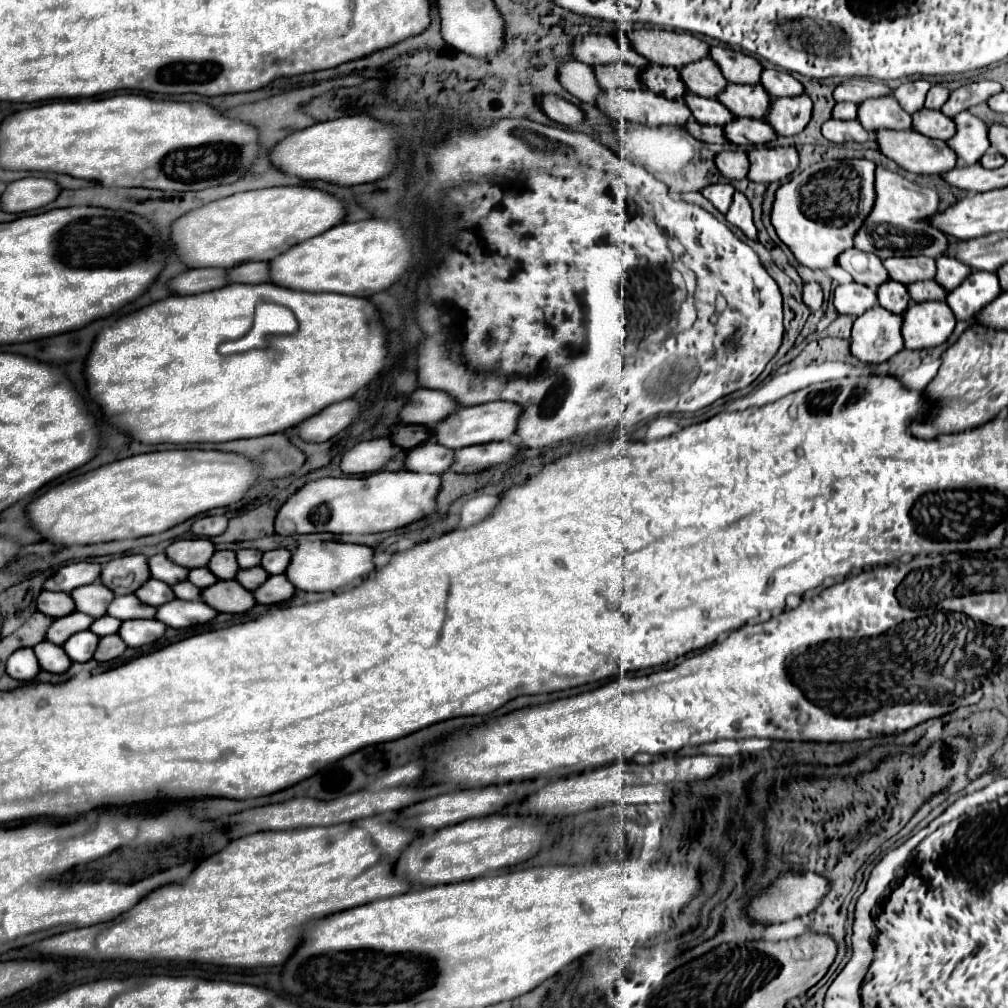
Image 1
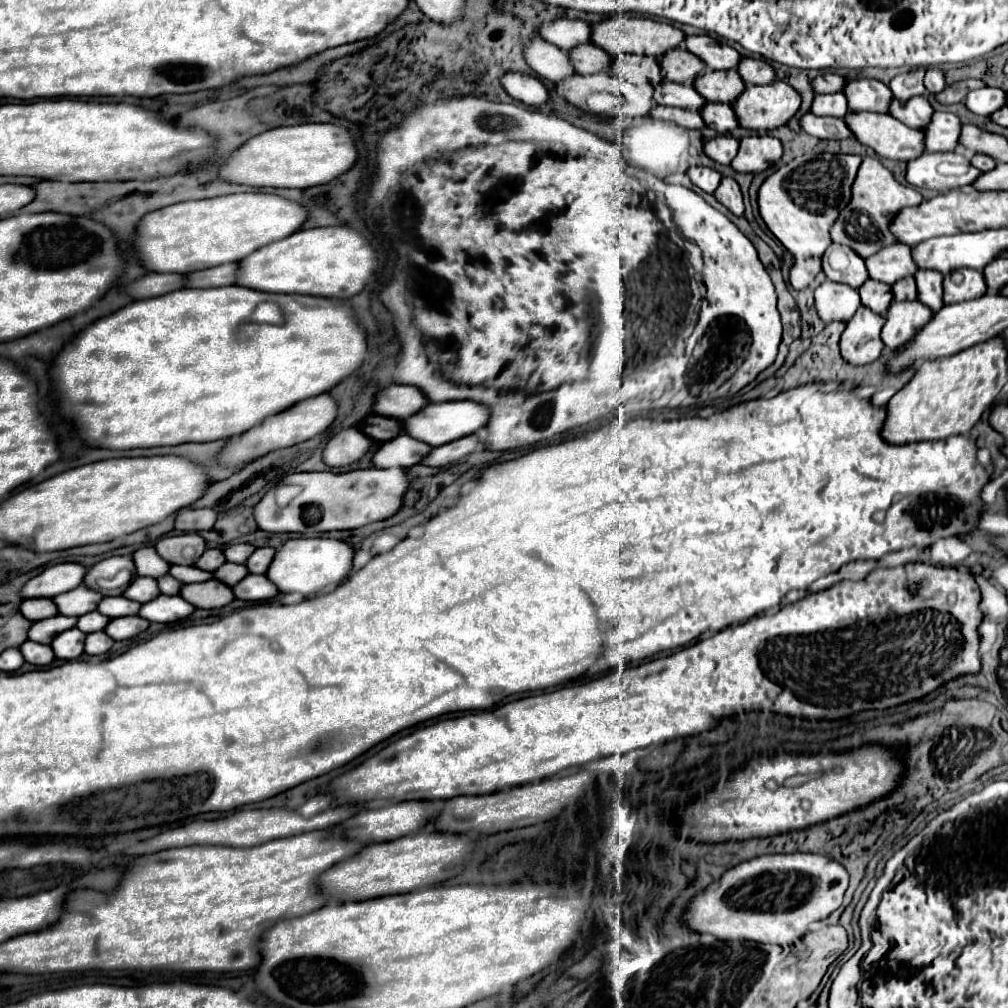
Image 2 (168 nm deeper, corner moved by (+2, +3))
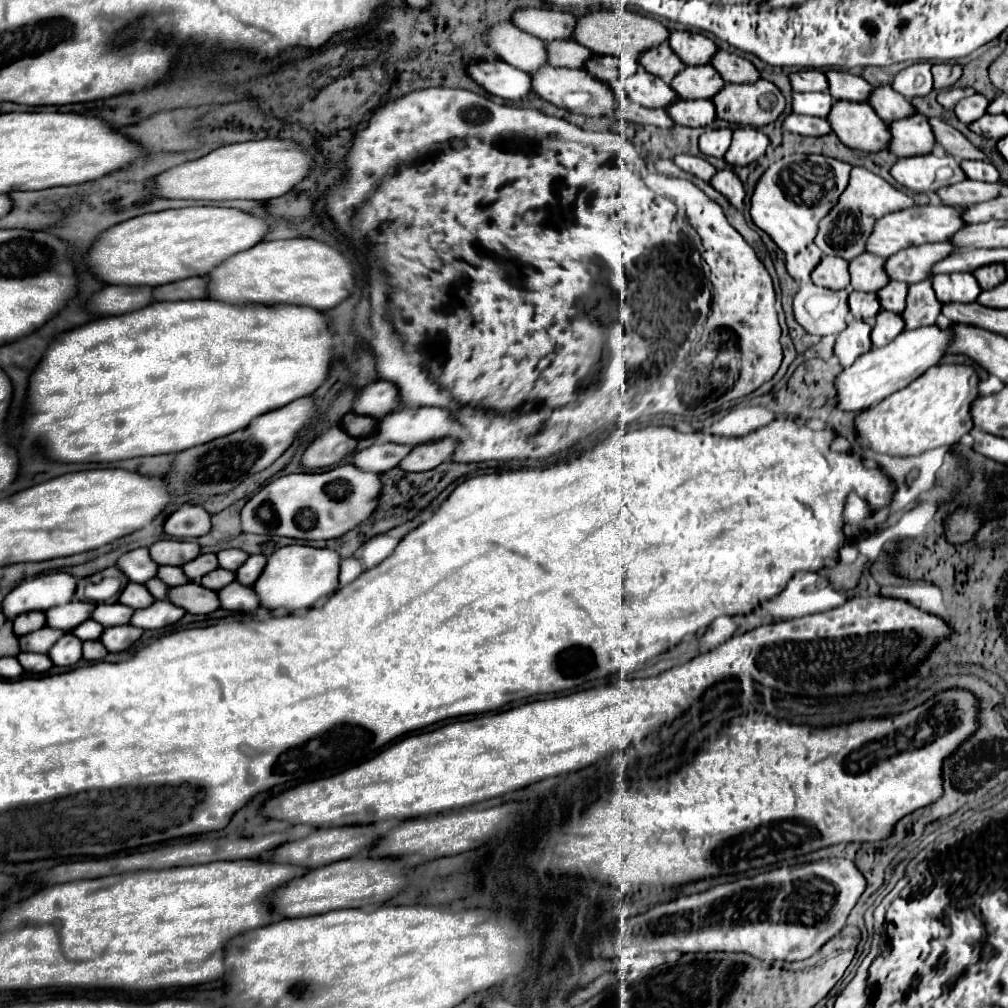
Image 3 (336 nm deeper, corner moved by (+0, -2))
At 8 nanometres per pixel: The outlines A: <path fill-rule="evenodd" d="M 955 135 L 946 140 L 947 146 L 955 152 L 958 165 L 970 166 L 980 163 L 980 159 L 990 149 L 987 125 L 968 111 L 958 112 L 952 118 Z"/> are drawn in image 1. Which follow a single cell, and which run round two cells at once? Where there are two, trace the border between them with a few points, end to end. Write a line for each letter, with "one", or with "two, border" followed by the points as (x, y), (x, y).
A: one

